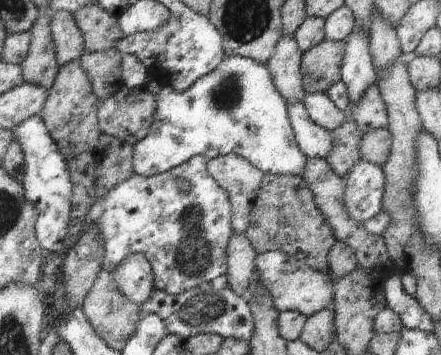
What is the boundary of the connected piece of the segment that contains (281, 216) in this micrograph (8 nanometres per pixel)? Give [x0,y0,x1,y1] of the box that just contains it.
[246,173,336,278]

